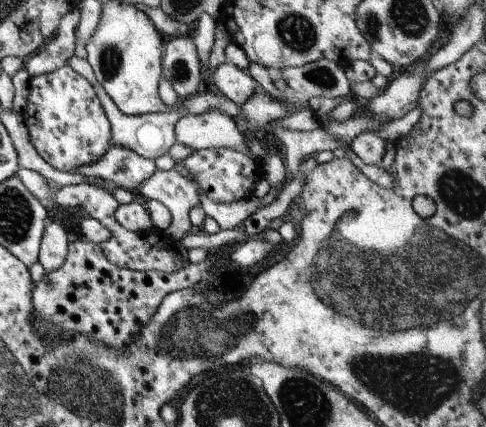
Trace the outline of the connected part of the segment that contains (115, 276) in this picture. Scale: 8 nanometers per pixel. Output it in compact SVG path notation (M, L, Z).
M77 238L67 243L61 266L43 273L32 287L30 299L33 312L59 328L61 338L68 339L81 333L121 352L125 345L134 341L163 297L174 290L193 286L206 264L210 265L210 260L199 264L186 262L185 266L170 273L124 269L111 264L95 243Z

